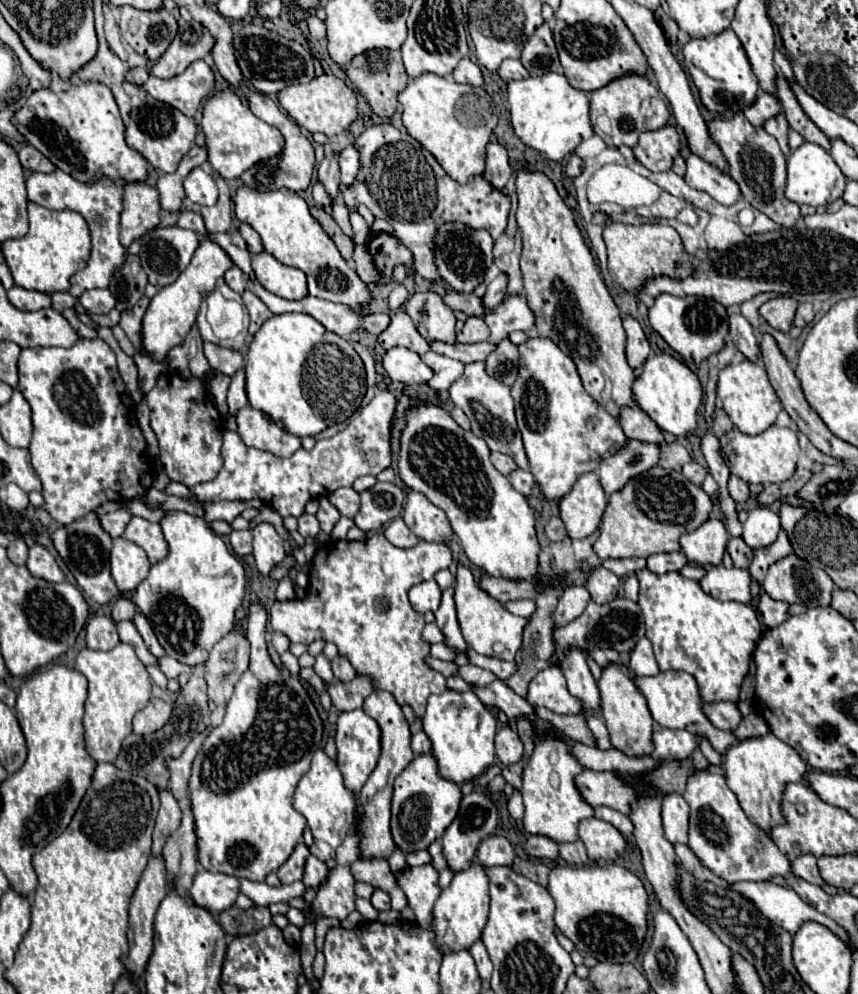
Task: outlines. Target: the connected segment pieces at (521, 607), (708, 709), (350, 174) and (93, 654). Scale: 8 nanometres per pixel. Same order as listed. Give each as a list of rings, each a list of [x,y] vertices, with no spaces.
[[[519,600],[519,601],[509,601],[504,603],[504,606],[507,606],[513,614],[517,616],[531,616],[537,608],[537,604],[533,600]]]
[[[705,702],[703,712],[719,730],[735,730],[741,722],[741,714],[733,702]]]
[[[349,146],[345,150],[341,150],[341,156],[339,156],[339,166],[341,166],[341,182],[351,186],[353,180],[357,178],[357,172],[361,168],[361,162],[359,162],[359,152],[355,146]]]
[[[119,642],[113,650],[81,650],[75,668],[89,680],[89,698],[85,702],[85,736],[87,750],[97,762],[113,762],[121,750],[123,740],[131,734],[131,720],[151,700],[151,678],[145,664],[135,656],[129,644]]]

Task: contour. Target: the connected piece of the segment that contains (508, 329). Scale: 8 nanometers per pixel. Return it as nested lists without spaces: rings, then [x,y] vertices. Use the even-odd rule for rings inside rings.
[[[507,296],[493,316],[483,318],[491,330],[489,344],[499,344],[503,338],[507,338],[515,330],[523,330],[531,334],[533,330],[533,312],[529,312],[529,306],[525,304],[523,296]]]

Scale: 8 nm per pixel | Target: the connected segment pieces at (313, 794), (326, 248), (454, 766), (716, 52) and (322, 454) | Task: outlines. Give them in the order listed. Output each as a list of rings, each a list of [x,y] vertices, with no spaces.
[[[317,750],[311,762],[311,770],[301,778],[295,790],[295,810],[301,812],[315,836],[315,844],[309,848],[313,856],[317,856],[321,862],[327,862],[329,858],[335,858],[335,850],[345,840],[349,828],[355,822],[355,794],[343,784],[343,776],[337,768],[337,764],[323,752]]]
[[[239,186],[235,192],[235,216],[239,222],[249,224],[263,242],[265,252],[273,254],[281,264],[299,268],[305,272],[309,282],[309,294],[333,302],[347,304],[351,310],[359,310],[369,304],[371,294],[365,282],[357,276],[353,268],[343,260],[333,240],[325,234],[321,224],[309,214],[307,202],[293,190],[281,188],[273,192],[259,192],[249,186]]]
[[[445,690],[439,696],[431,696],[423,716],[423,730],[433,742],[433,754],[439,764],[439,774],[457,784],[481,776],[495,760],[493,738],[497,722],[491,710],[473,692]]]
[[[727,28],[717,36],[689,40],[689,44],[683,46],[683,58],[685,68],[699,90],[701,104],[711,114],[729,120],[735,114],[741,114],[743,108],[749,108],[757,100],[759,80],[751,70],[751,62],[741,42],[737,40],[737,34],[731,28]]]
[[[353,342],[352,346],[363,360],[366,370],[367,392],[360,406],[365,408],[358,409],[345,422],[325,429],[317,435],[317,444],[311,450],[299,448],[291,458],[279,458],[271,452],[249,448],[243,444],[237,432],[227,430],[221,448],[223,468],[211,482],[197,484],[191,488],[191,492],[199,500],[207,500],[207,502],[219,502],[219,500],[247,502],[253,498],[261,498],[283,518],[287,516],[299,518],[303,514],[305,504],[311,498],[327,496],[341,486],[351,486],[359,476],[365,474],[375,476],[381,470],[385,470],[391,464],[389,430],[391,430],[397,398],[389,390],[383,390],[375,396],[375,360],[369,350],[359,342]]]

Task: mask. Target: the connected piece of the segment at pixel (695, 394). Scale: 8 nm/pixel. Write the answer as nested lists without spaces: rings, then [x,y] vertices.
[[[669,354],[647,358],[641,376],[637,376],[633,382],[633,396],[639,408],[647,412],[663,432],[669,432],[673,436],[687,436],[697,428],[697,408],[701,406],[703,390],[699,378],[677,358]]]

